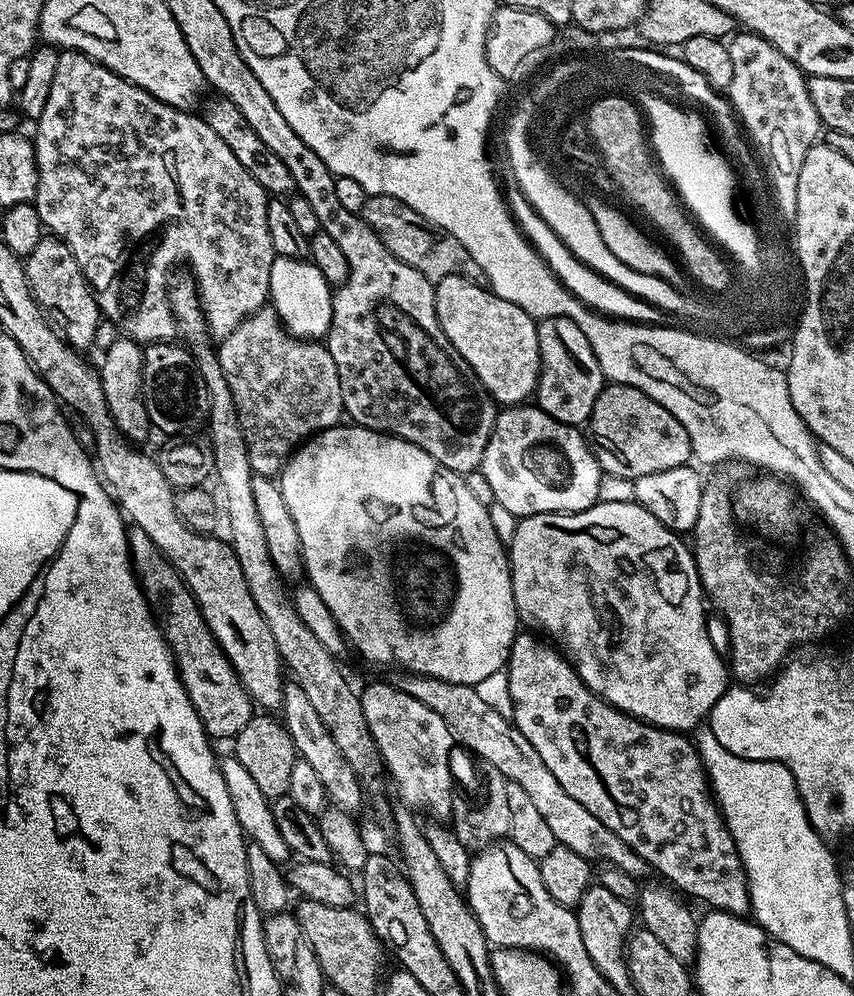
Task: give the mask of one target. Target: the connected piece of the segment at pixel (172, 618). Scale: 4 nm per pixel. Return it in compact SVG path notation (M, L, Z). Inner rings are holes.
M135 526L128 528L128 554L132 557L132 566L141 588L146 590L149 601L155 605L158 612L160 607L164 639L176 658L180 681L202 722L204 731L213 741L231 741L246 727L246 722L252 720L252 695L242 686L234 666L218 646L210 626L206 626L206 618L202 618L202 610L192 597L190 589L184 585L184 579L176 572L175 566L164 557L162 550L158 550L158 546L150 542L150 534L146 534L146 530Z

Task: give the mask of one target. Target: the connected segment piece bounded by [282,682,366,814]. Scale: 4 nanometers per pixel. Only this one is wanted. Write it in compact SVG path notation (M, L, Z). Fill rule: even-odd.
M295 682L285 683L284 702L282 705L282 723L287 728L290 738L296 747L296 755L301 761L308 763L310 771L316 775L318 783L324 787L324 792L329 796L331 803L335 807L346 810L347 812L359 813L359 808L366 804L366 793L360 787L358 778L354 770L350 770L350 762L346 762L342 750L338 750L334 738L330 738L330 730L322 724L322 718L318 718L317 711L310 703L310 698L306 698L306 690Z

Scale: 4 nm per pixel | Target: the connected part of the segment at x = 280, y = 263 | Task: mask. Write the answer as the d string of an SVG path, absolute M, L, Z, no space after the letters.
M277 256L270 266L270 286L268 287L270 307L284 323L284 328L301 339L316 342L327 337L332 325L333 285L322 278L322 270L311 259L295 260Z

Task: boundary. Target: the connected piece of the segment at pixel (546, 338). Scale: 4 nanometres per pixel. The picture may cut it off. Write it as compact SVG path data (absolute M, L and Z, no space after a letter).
M561 316L539 321L536 329L540 381L536 384L535 403L558 422L573 426L587 425L592 417L594 402L598 402L598 394L604 389L606 381L598 366L598 358L594 358L594 350L590 350L590 342L586 342L586 334L578 330L573 320Z

